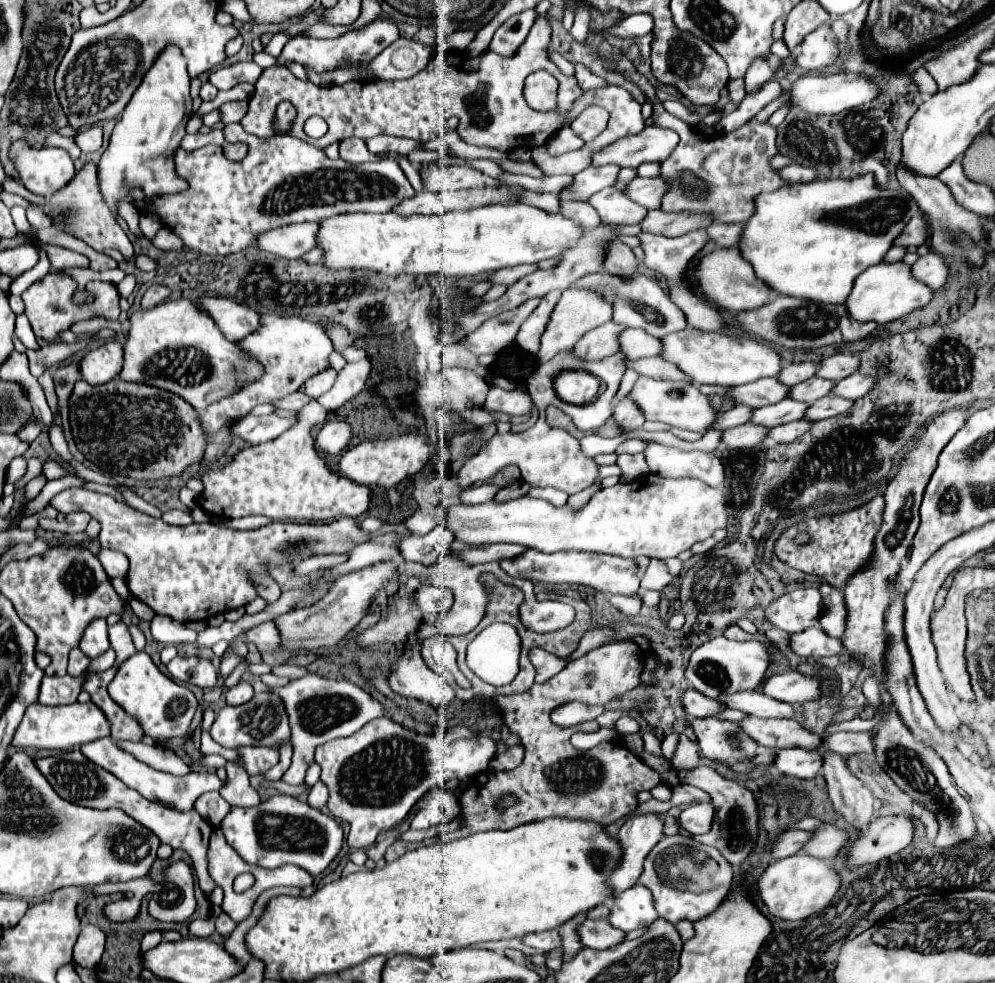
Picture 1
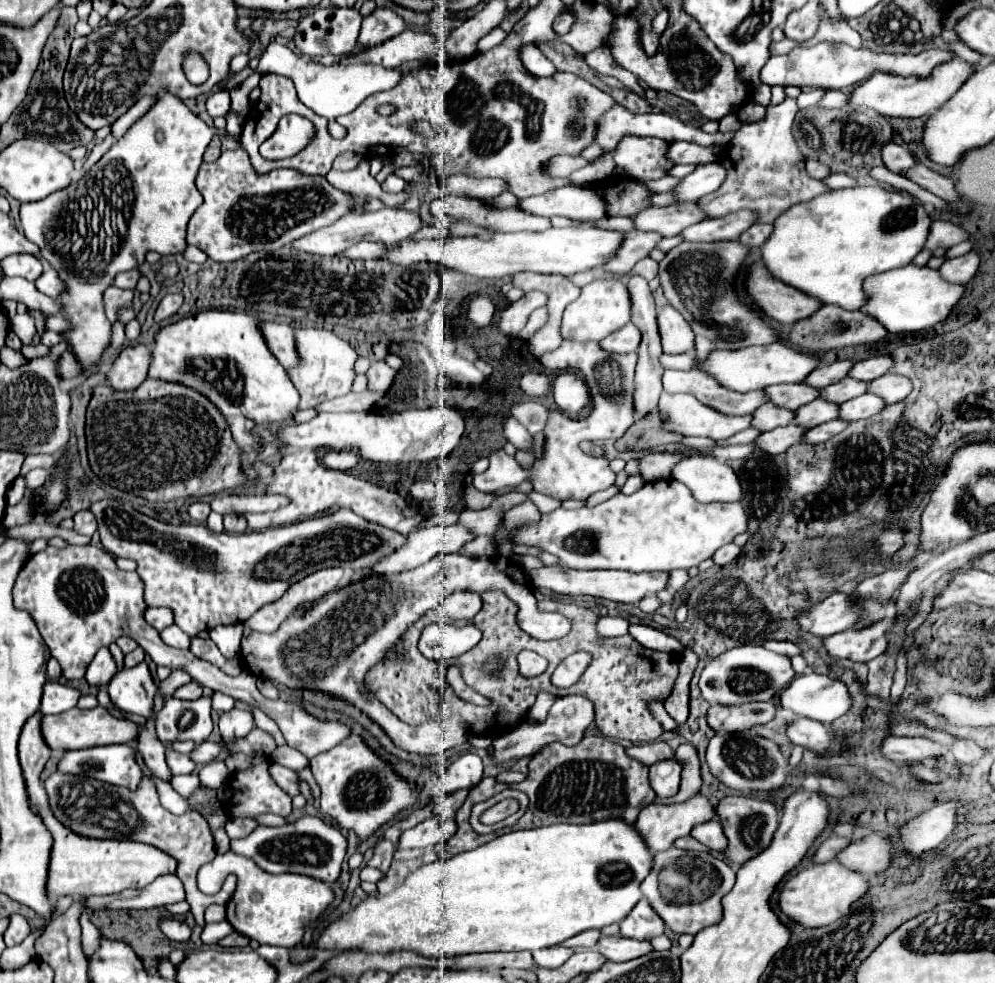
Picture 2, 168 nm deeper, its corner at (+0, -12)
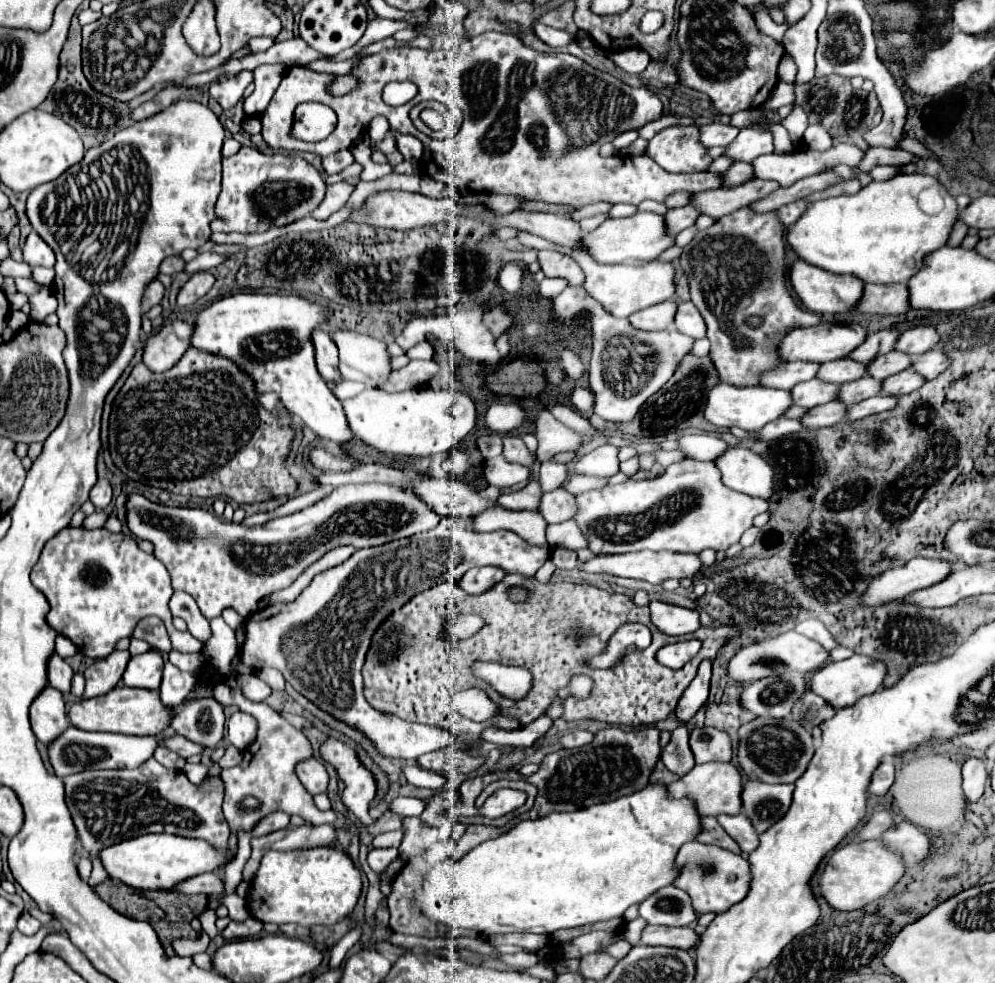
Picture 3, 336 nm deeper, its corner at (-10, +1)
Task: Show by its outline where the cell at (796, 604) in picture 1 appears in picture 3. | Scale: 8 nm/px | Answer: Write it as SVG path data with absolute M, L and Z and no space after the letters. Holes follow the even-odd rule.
M913 558L901 568L887 570L885 574L869 582L869 590L863 596L863 606L881 606L891 600L905 598L915 590L933 586L953 570L953 564L945 560Z

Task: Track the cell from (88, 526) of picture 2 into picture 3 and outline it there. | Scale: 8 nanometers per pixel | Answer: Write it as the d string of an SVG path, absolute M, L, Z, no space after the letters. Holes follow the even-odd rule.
M99 478L97 484L91 490L91 502L95 504L97 510L103 510L111 502L111 482L109 478Z

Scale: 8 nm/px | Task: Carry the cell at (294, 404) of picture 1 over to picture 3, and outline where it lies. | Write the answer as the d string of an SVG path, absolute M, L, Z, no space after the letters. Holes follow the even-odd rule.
M411 360L405 368L395 370L389 380L385 382L385 386L381 386L387 392L399 392L405 388L413 388L419 384L425 384L427 380L431 380L435 374L439 372L439 364L435 360Z

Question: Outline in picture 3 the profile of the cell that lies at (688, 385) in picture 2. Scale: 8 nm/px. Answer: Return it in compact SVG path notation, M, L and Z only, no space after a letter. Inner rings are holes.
M787 362L777 366L777 370L771 370L769 374L761 376L763 386L773 386L781 390L791 390L795 384L811 380L819 372L817 362Z

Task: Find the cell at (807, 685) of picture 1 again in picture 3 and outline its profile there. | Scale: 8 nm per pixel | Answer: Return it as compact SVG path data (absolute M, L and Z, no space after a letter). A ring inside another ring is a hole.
M859 654L859 656L853 656L843 662L829 662L821 670L817 670L811 678L811 690L815 694L823 696L825 700L829 700L829 704L833 704L835 708L845 708L845 706L851 706L853 702L857 702L859 698L877 692L883 686L885 672L887 672L885 662Z

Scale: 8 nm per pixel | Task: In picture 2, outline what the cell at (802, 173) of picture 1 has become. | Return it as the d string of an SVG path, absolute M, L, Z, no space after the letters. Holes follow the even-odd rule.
M833 173L829 177L823 179L823 183L829 187L829 189L843 189L843 187L853 187L855 181L851 177L847 177L845 173Z

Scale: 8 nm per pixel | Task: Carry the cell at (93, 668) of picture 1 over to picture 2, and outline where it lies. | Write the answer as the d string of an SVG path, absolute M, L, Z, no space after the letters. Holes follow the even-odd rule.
M45 683L43 687L43 699L41 699L41 715L55 715L69 711L77 705L81 697L81 691L63 683Z

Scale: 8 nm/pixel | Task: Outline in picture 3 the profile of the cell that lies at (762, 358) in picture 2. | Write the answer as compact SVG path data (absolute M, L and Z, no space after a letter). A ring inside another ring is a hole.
M821 322L817 326L791 330L791 334L783 338L783 342L779 346L779 354L787 362L805 360L805 362L821 362L823 364L823 362L829 362L829 360L839 360L839 358L849 356L849 352L853 352L857 346L861 346L865 342L865 338L867 338L867 330L859 324L843 326L843 324Z

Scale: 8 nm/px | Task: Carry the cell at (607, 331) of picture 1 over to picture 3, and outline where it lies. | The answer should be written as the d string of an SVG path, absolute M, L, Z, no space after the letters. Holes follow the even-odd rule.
M667 300L661 304L649 306L637 314L631 314L629 320L633 322L633 326L641 330L667 330L673 326L675 312L677 312L677 302Z

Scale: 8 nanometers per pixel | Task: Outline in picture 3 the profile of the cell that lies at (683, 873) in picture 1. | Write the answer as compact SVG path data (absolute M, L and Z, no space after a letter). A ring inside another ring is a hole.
M697 840L687 842L677 854L677 866L681 868L681 874L673 884L693 898L693 908L697 910L697 914L727 912L749 892L749 862L743 856L737 856L719 846L705 846Z

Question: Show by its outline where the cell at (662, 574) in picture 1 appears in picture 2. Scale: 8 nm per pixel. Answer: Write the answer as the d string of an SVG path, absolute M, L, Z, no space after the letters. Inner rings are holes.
M677 569L677 571L669 571L669 579L667 579L667 589L671 591L671 593L675 593L675 591L679 591L685 583L689 581L689 575L687 575L687 571L683 571L683 569Z

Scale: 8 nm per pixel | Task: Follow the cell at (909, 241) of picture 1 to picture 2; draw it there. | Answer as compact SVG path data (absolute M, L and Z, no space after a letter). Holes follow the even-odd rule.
M933 221L923 249L935 251L937 247L953 247L965 239L967 239L967 235L959 227L947 223L947 221Z

